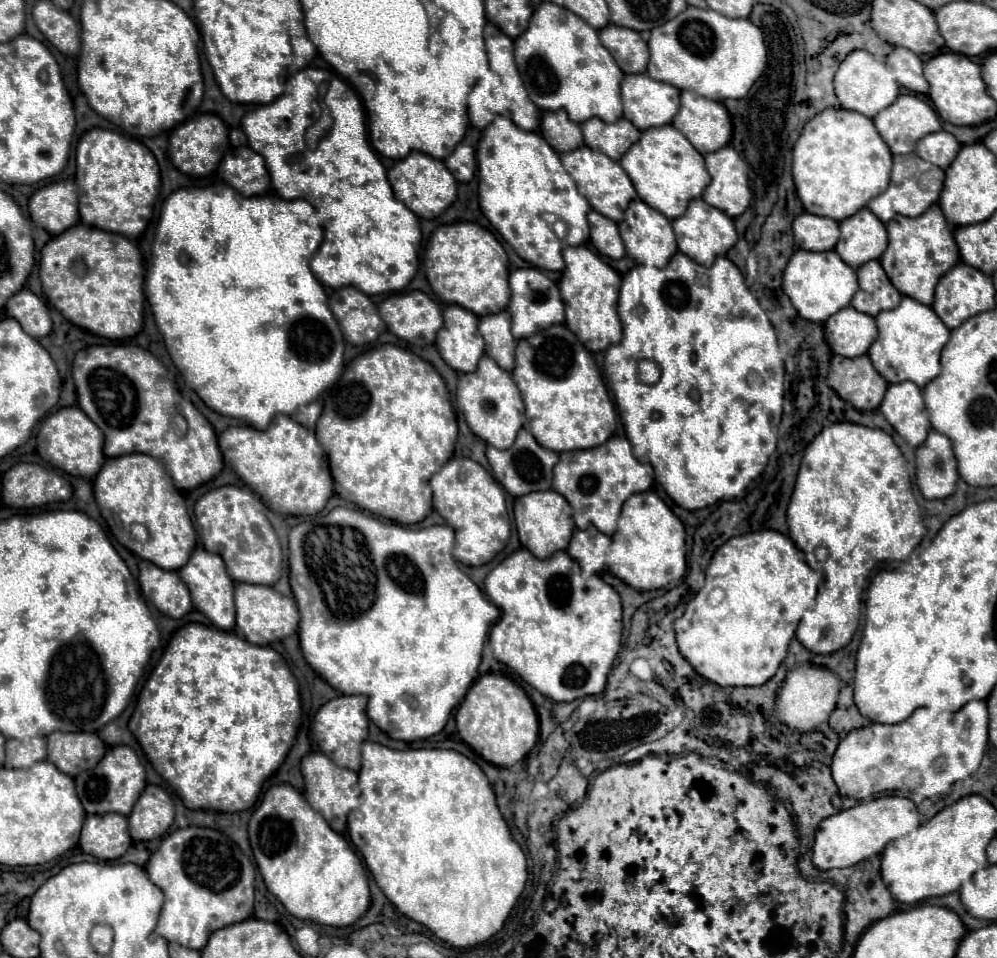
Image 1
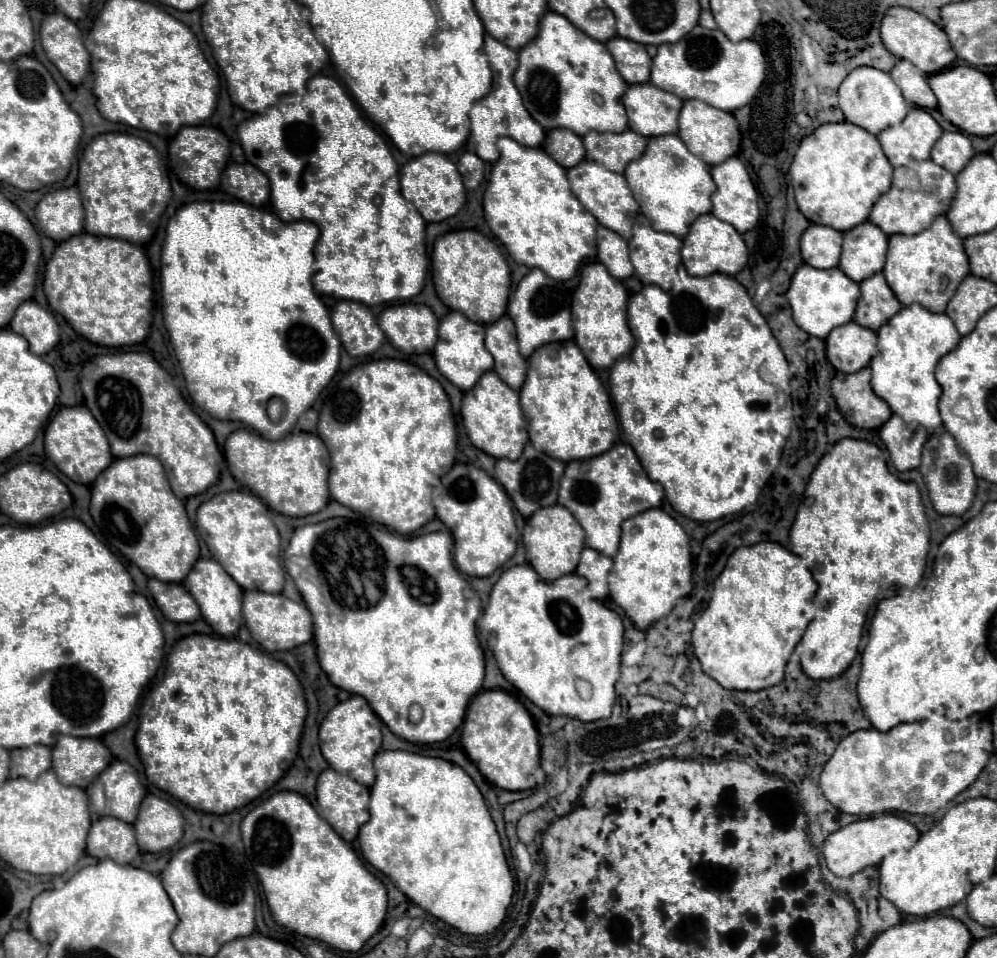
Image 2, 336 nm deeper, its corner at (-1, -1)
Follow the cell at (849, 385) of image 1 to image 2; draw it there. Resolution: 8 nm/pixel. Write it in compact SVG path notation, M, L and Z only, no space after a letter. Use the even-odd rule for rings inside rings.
M866 366L854 374L836 372L832 378L832 394L842 416L858 428L878 430L890 416L890 406L878 398L870 386L872 370Z

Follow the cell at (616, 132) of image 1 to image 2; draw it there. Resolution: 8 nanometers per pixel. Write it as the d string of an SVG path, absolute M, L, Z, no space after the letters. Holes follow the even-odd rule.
M624 130L620 134L614 132L588 132L584 138L586 158L602 164L604 168L622 174L628 162L640 158L646 150L646 136L636 134L632 130Z

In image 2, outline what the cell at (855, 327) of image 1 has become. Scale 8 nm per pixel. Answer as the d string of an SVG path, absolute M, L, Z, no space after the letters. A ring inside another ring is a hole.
M856 322L834 328L826 338L826 354L830 364L846 374L868 366L876 350L876 332Z

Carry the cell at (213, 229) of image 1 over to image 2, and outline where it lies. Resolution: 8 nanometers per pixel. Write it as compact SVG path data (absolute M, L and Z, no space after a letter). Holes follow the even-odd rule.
M200 200L200 202L190 202L182 206L168 220L166 240L162 244L162 312L164 312L164 326L170 334L170 342L174 346L176 358L186 378L186 388L190 392L192 402L216 420L236 420L236 422L242 422L254 428L264 438L280 438L280 434L292 432L298 416L314 404L314 400L320 396L320 392L328 386L328 382L336 374L338 364L340 364L340 338L336 338L328 310L312 286L314 244L320 236L318 226L310 220L300 220L300 222L284 222L284 224L278 224L276 230L270 230L264 226L262 218L264 218L264 212L260 208L248 206L244 202L204 202ZM272 398L278 398L282 402L282 414L278 422L272 422L268 416L268 404Z

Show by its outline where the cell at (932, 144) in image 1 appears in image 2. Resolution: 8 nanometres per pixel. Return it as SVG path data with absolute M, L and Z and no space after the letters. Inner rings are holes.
M944 132L932 148L932 160L952 174L958 174L972 156L972 144L962 132Z

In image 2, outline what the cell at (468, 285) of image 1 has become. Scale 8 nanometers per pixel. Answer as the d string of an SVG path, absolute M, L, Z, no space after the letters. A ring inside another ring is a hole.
M456 230L438 236L432 250L432 278L440 300L472 322L492 324L506 314L510 296L510 268L500 246L478 230Z

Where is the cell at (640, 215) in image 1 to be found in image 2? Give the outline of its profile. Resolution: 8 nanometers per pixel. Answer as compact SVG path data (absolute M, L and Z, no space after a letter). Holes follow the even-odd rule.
M638 214L636 220L634 220L634 226L632 226L632 238L628 240L628 246L630 246L630 258L632 258L634 272L638 274L642 284L656 284L662 290L670 290L672 282L676 278L678 264L682 262L680 260L682 240L678 236L674 236L674 234L654 230L650 226L650 222L646 220L646 216Z

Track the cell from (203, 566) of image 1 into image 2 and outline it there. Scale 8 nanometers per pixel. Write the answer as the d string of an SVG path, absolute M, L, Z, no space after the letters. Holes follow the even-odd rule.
M200 558L192 570L188 572L186 580L184 580L184 586L188 588L188 592L196 598L200 610L202 610L202 616L206 618L206 622L212 626L212 630L224 638L232 638L238 628L240 628L240 622L244 622L244 616L242 616L242 604L244 604L244 592L252 592L244 590L238 584L236 580L212 558Z

